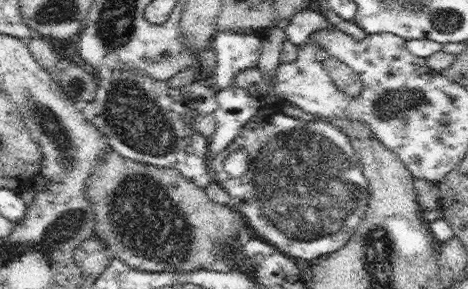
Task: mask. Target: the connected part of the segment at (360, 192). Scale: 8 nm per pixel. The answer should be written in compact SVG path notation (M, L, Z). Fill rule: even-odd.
M262 107L262 109L258 111L258 115L252 117L252 119L241 128L242 133L240 133L240 135L228 145L228 147L224 148L220 153L212 156L212 160L210 160L208 164L214 182L228 192L231 199L230 205L234 206L235 209L242 214L242 217L247 221L250 232L258 235L258 237L263 237L266 242L270 241L270 244L280 249L283 254L291 257L298 257L300 263L303 261L304 263L308 263L308 265L311 265L321 255L326 255L342 249L348 243L350 237L352 237L358 224L362 221L363 216L366 214L367 203L370 201L370 185L363 174L363 165L360 156L356 153L356 150L352 143L350 143L350 139L348 139L346 133L341 131L337 126L332 125L330 122L300 120L294 116L287 116L284 112L280 113L280 111L276 111L274 107ZM237 149L246 149L248 152L249 168L246 169L240 177L232 177L228 175L227 171L224 169L223 163L228 157L228 154Z

